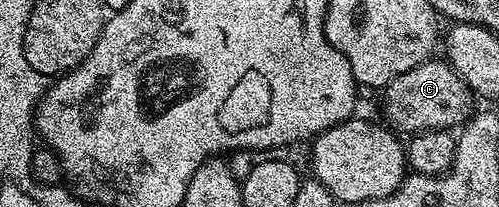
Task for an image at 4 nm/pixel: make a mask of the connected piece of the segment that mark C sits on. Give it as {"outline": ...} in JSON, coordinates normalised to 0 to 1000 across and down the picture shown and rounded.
{"outline":[[[864,280],[842,319],[826,319],[826,338],[810,338],[810,357],[774,406],[764,464],[766,522],[774,536],[772,594],[812,647],[916,623],[942,575],[952,517],[948,502],[954,498],[938,411],[920,377],[910,324],[886,280]]]}

